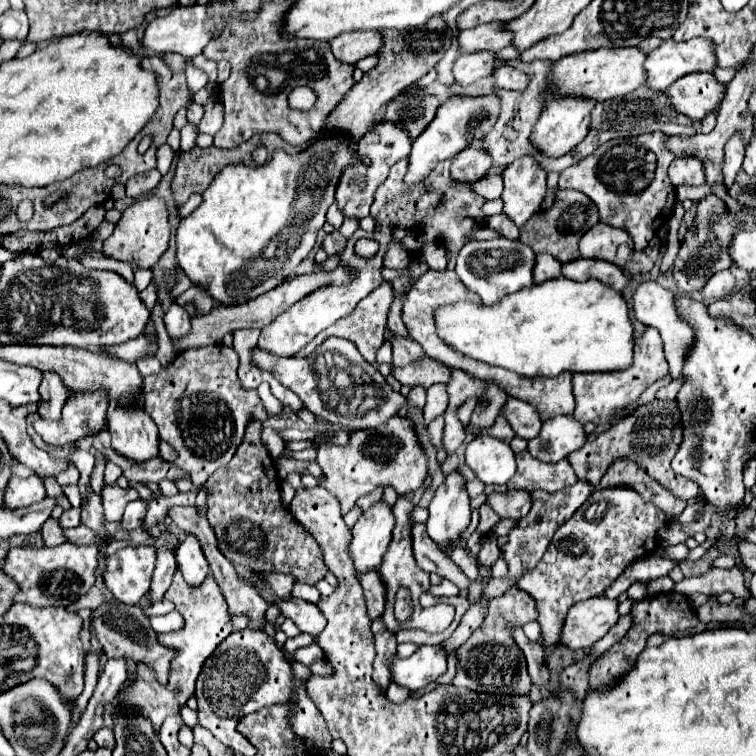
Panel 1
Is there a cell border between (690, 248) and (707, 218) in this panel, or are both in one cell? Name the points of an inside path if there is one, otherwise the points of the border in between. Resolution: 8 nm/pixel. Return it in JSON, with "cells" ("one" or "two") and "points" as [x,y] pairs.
{"cells":"one","points":[[696,244]]}

